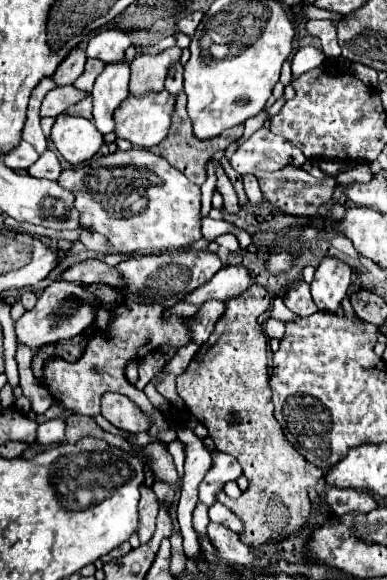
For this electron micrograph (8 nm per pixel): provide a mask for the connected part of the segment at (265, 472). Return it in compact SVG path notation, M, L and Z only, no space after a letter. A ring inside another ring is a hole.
M251 284L251 288L243 292L239 298L227 300L227 314L223 314L223 318L217 322L215 330L211 332L211 340L199 348L189 368L183 372L183 376L177 378L177 394L184 400L186 408L200 422L207 425L209 436L217 450L235 454L249 480L249 488L237 500L229 498L227 494L217 494L217 498L221 504L227 504L227 508L243 520L245 532L241 534L241 538L251 546L259 546L269 540L279 542L287 538L287 534L301 530L311 518L311 500L307 496L307 488L315 486L323 476L321 468L307 462L289 444L281 424L273 416L269 372L267 372L267 336L263 328L257 324L257 318L263 312L267 312L267 304L271 304L271 294L259 284ZM233 414L241 416L241 424L231 426Z

